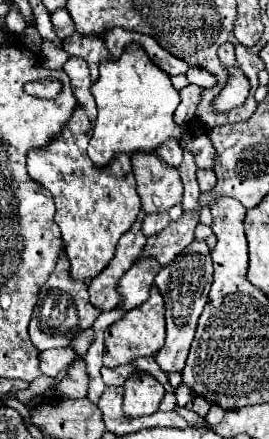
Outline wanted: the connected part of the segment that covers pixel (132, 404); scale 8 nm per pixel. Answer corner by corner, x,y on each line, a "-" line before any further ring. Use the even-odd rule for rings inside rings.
137,371
133,377
125,381
125,401
123,409
129,417
141,417
141,415
153,415
159,409
159,403
163,399
163,385
145,371

